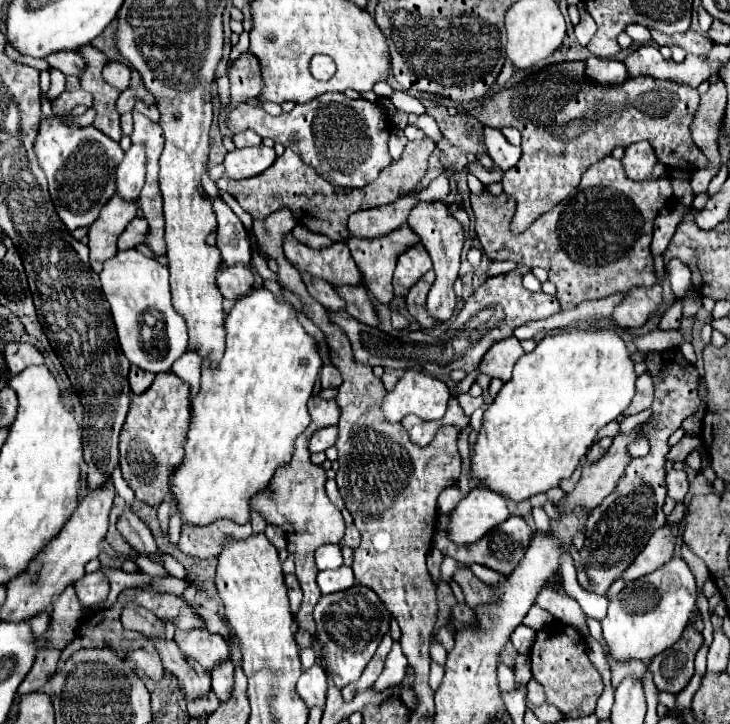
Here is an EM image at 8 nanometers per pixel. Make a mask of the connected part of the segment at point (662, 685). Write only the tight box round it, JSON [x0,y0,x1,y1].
[649,622,703,694]

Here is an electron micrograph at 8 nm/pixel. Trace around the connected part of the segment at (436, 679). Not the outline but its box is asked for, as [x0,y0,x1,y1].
[429,662,445,690]

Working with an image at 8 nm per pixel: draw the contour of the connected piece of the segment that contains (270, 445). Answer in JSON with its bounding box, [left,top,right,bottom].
[171,288,323,526]

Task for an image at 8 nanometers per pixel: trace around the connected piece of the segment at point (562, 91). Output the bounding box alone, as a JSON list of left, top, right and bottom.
[463,60,707,232]

